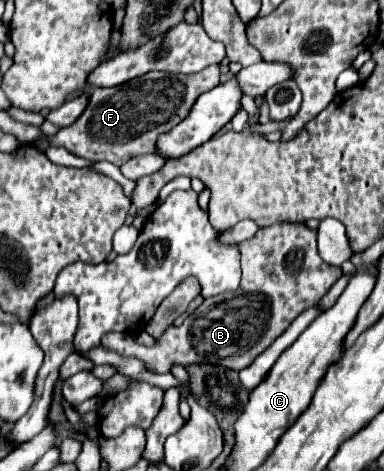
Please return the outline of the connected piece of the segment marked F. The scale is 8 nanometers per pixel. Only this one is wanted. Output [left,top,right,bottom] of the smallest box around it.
[47,66,219,166]

